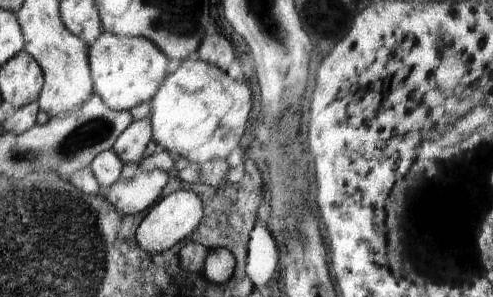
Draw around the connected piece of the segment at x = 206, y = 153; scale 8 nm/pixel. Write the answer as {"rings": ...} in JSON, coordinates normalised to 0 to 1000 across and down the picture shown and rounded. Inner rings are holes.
{"rings":[[[389,192],[373,199],[355,242],[335,259],[306,337],[306,367],[308,471],[349,525],[402,552],[458,539],[501,438],[509,303],[489,276],[473,283],[440,222]]]}

